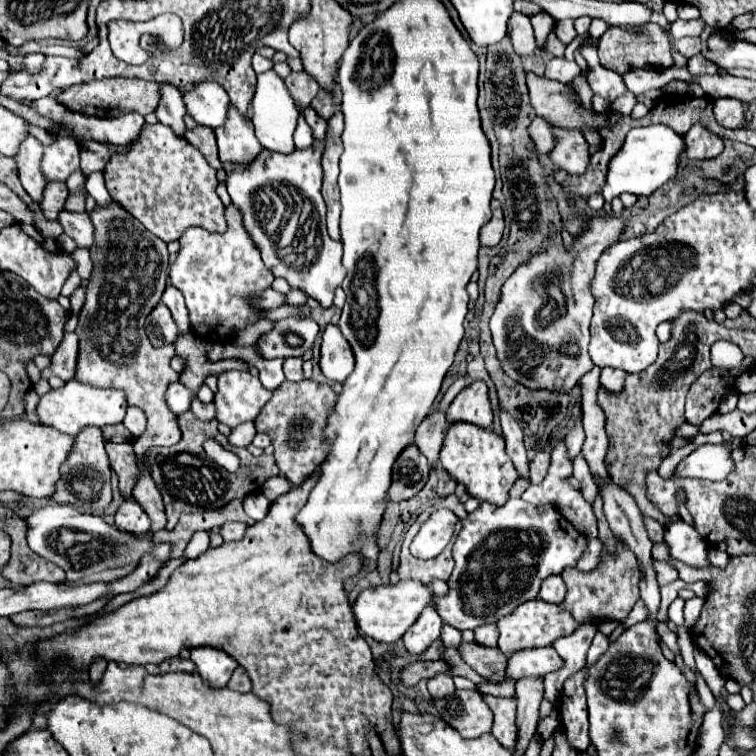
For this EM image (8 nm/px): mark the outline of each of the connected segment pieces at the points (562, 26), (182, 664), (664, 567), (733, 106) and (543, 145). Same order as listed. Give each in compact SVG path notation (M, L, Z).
M571 19L558 21L556 34L563 44L569 45L576 37L574 21Z
M174 656L170 660L160 662L158 668L160 668L160 672L194 672L196 666L192 664L192 660L182 660L182 658Z
M652 560L652 564L654 564L654 572L656 572L656 580L658 580L660 588L678 578L678 572L670 564L664 564L664 562L658 562L658 560Z
M718 98L714 100L714 118L724 128L744 126L744 106L736 98Z
M538 116L532 120L532 124L528 126L528 132L530 132L530 138L538 150L538 154L548 154L552 150L552 132L550 132L550 126L540 120Z

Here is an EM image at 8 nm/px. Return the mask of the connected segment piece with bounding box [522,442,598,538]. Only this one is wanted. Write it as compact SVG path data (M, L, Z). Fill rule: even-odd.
M560 442L554 452L552 452L552 464L548 468L548 474L546 478L542 480L542 484L538 486L532 486L528 488L524 494L522 494L522 500L534 504L534 506L540 506L540 504L554 504L558 508L558 512L574 524L574 528L582 534L582 536L588 536L588 538L598 538L598 524L596 524L596 516L592 512L592 504L588 504L582 496L580 490L574 490L570 484L566 484L566 478L572 474L572 462L568 460L566 456L566 446L564 442Z

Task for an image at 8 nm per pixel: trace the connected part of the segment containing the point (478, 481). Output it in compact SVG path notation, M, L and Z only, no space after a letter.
M454 422L446 428L444 444L440 450L440 464L458 482L462 482L474 498L492 504L504 504L508 500L508 490L518 478L514 464L506 456L504 438L490 428L482 428L466 422Z

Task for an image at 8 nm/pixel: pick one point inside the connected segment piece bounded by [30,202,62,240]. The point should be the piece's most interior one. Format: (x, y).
(52, 230)

